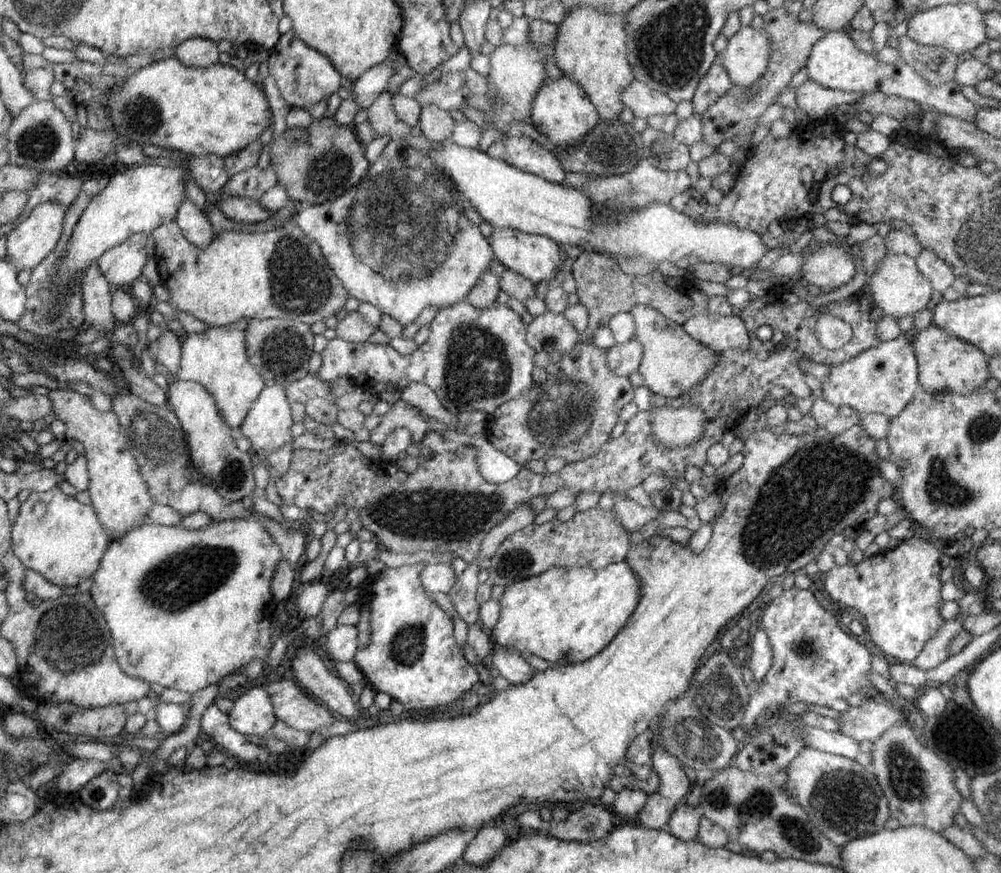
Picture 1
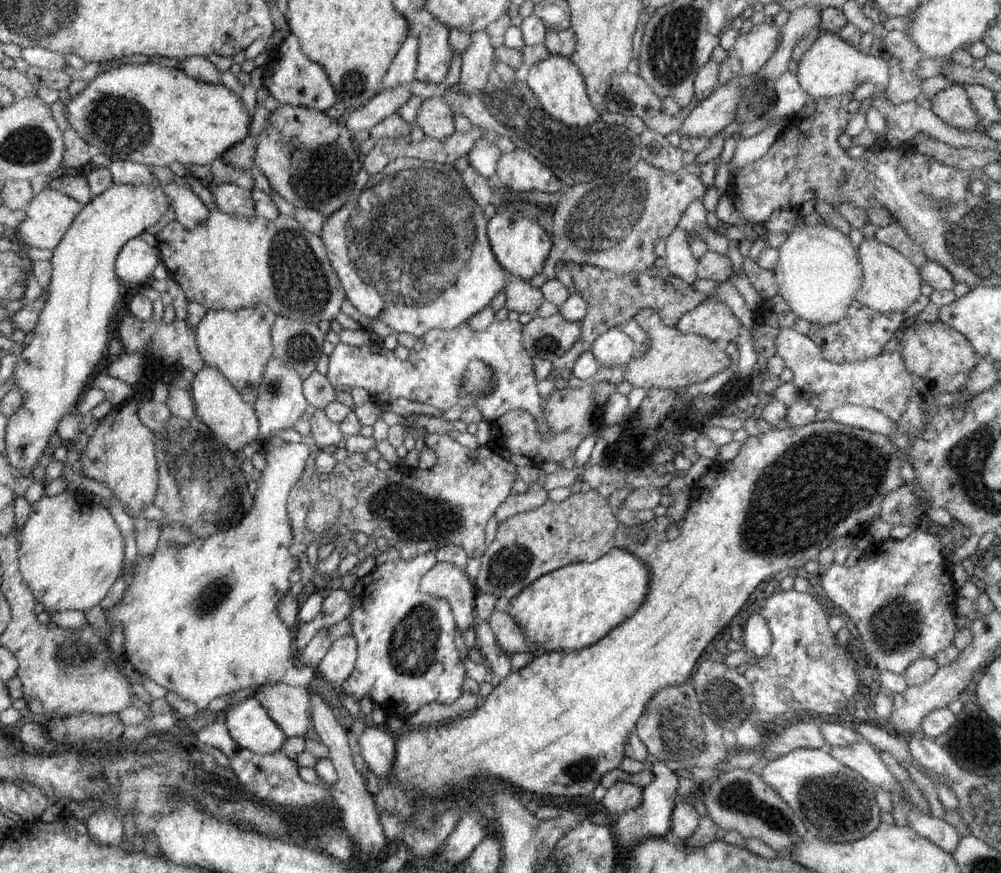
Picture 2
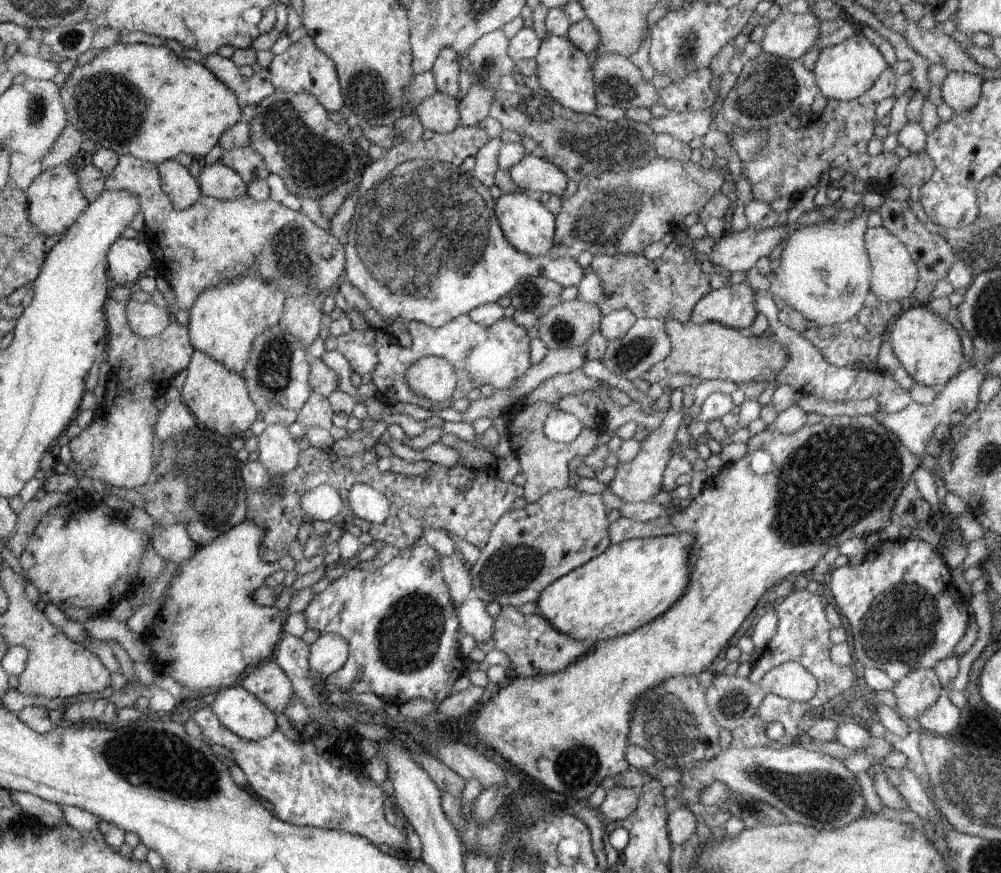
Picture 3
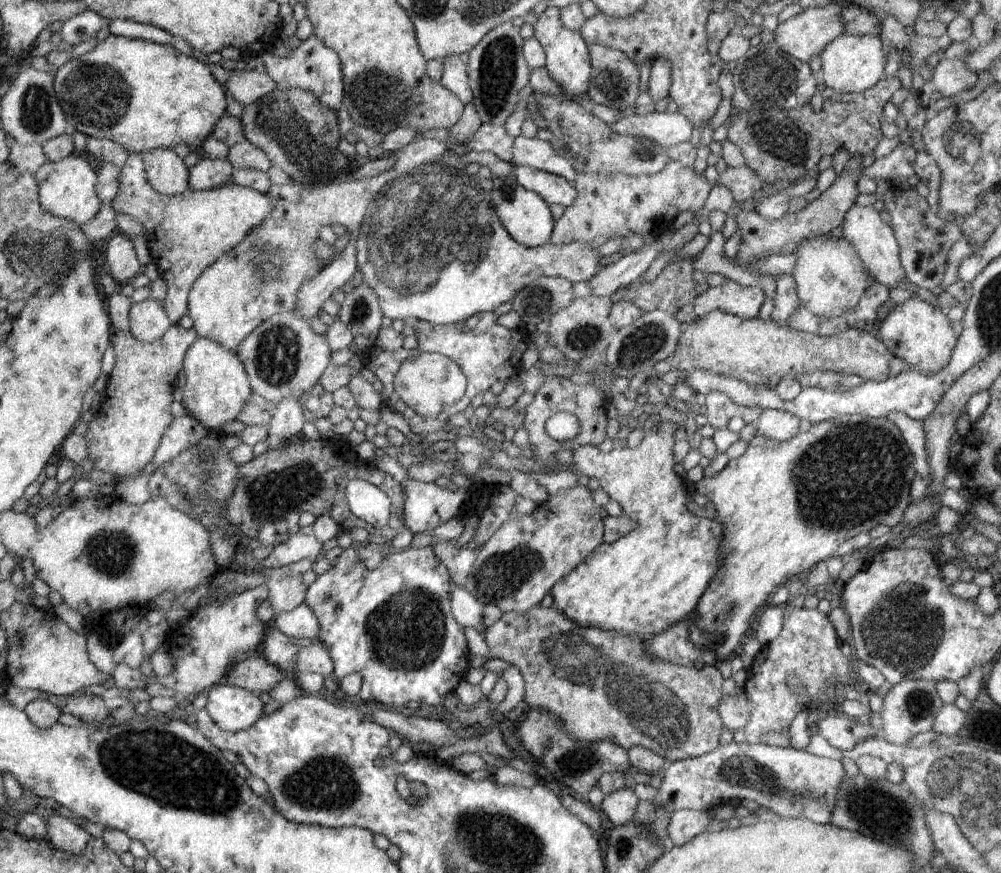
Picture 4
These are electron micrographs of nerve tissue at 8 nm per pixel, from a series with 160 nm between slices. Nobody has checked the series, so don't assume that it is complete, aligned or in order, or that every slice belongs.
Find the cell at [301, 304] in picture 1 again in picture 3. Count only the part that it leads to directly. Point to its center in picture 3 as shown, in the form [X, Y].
[216, 241]

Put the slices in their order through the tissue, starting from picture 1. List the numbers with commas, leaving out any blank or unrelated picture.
1, 2, 3, 4

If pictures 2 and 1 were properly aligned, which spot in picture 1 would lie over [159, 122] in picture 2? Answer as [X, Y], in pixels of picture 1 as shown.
[169, 112]

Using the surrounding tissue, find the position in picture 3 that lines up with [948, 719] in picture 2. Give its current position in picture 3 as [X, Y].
[943, 712]

